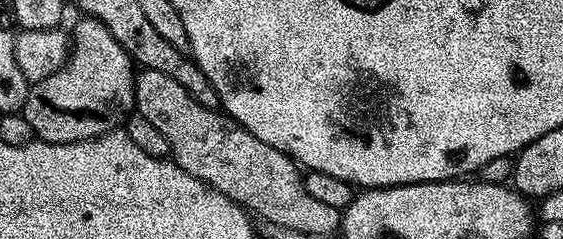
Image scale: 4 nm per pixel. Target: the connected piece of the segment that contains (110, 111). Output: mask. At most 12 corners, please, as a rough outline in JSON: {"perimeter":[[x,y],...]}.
{"perimeter":[[99,18],[29,89],[42,142],[89,142],[136,104],[128,47]]}

